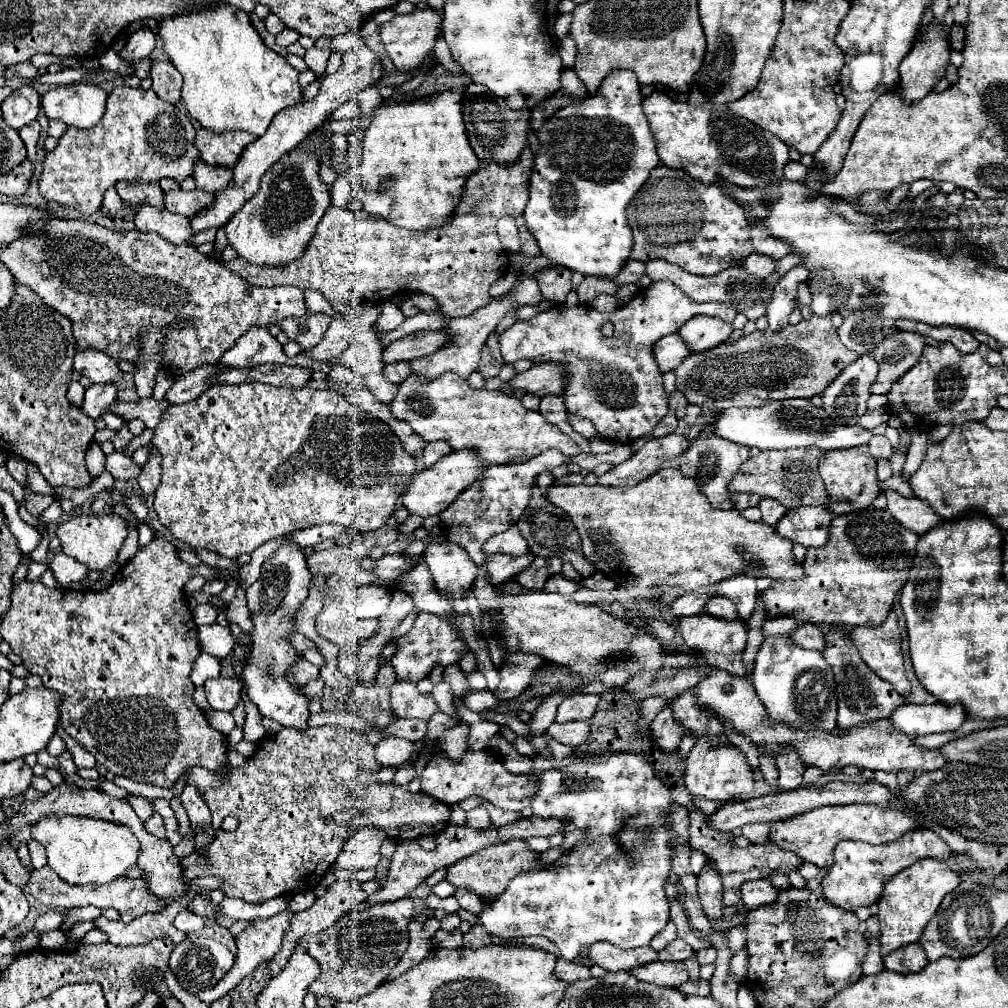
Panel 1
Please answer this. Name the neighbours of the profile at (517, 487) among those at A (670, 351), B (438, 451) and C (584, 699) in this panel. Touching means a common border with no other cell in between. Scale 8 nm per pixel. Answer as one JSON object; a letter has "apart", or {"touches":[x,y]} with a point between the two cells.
{"A":"apart","B":"apart","C":"apart"}

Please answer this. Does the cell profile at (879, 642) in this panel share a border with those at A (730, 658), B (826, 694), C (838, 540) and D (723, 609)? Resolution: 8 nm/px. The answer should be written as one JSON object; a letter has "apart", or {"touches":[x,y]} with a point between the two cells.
{"A":"apart","B":"apart","C":{"touches":[872,623]},"D":"apart"}

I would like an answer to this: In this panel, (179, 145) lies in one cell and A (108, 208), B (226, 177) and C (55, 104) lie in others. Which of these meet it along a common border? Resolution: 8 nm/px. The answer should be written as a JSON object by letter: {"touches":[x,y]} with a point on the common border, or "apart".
{"A":{"touches":[103,195]},"B":{"touches":[194,165]},"C":{"touches":[96,123]}}

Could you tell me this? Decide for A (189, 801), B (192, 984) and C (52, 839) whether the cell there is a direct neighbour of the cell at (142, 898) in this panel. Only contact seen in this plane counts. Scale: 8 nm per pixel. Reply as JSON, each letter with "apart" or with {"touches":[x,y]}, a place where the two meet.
{"A":"apart","B":"apart","C":{"touches":[80,884]}}

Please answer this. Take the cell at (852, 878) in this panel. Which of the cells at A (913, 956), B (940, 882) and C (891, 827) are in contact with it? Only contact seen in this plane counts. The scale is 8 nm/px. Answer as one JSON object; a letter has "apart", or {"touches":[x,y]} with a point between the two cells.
{"A":"apart","B":{"touches":[905,868]},"C":{"touches":[868,842]}}

